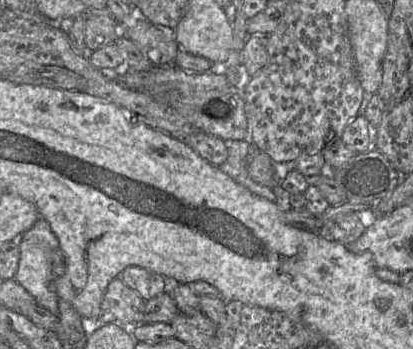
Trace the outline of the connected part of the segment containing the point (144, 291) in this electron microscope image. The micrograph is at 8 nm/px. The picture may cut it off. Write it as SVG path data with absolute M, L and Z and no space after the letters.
M128 266L120 275L122 281L145 301L165 291L166 278L138 266Z

